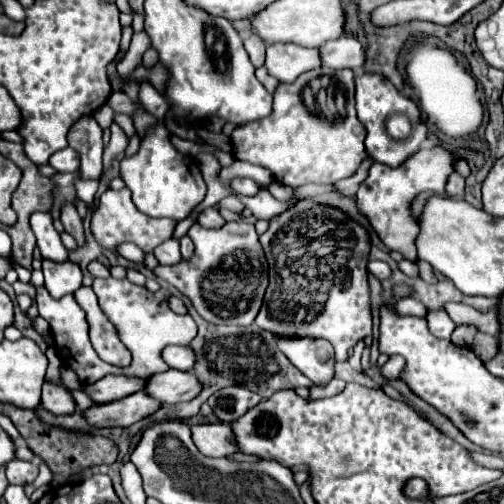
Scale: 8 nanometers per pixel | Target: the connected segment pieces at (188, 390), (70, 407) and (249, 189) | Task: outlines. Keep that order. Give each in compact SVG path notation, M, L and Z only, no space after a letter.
M167 370L163 374L151 376L145 390L153 398L163 400L163 404L177 404L177 402L189 402L197 398L203 390L203 384L197 380L193 372Z
M53 382L43 384L41 406L57 416L75 412L75 400L71 396L71 390L67 390L63 384L53 384Z
M233 178L231 188L243 196L255 196L259 192L259 186L251 178Z

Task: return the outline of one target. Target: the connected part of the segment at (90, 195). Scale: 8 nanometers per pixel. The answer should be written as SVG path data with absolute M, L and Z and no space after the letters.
M79 178L79 180L75 182L75 186L77 186L77 196L79 196L83 202L93 202L93 200L95 200L97 186L99 186L95 180L83 180L83 178Z

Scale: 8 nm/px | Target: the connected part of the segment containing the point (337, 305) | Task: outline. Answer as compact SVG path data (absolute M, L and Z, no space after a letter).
M299 200L287 212L275 216L269 222L269 230L259 236L259 240L269 264L269 286L255 324L277 338L329 340L333 344L335 361L346 361L349 349L365 336L371 336L371 302L365 268L371 244L367 230L335 208Z

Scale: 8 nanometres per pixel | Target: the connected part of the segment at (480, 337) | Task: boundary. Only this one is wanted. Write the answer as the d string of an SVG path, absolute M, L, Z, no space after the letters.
M477 334L471 348L473 348L473 352L477 354L479 360L487 362L497 354L497 340L493 336L489 336L489 334Z

